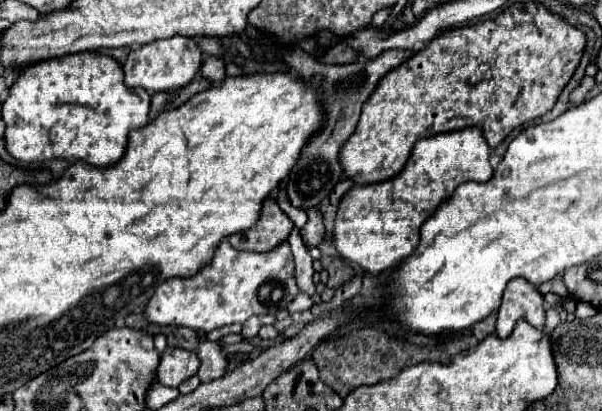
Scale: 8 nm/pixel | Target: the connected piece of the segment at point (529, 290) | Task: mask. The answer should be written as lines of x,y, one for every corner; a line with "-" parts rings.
522,277
510,281
504,291
504,299
498,309
496,321
498,337
506,339
512,333
518,319
526,319
538,329
544,327
544,297
536,285
526,283
526,279

